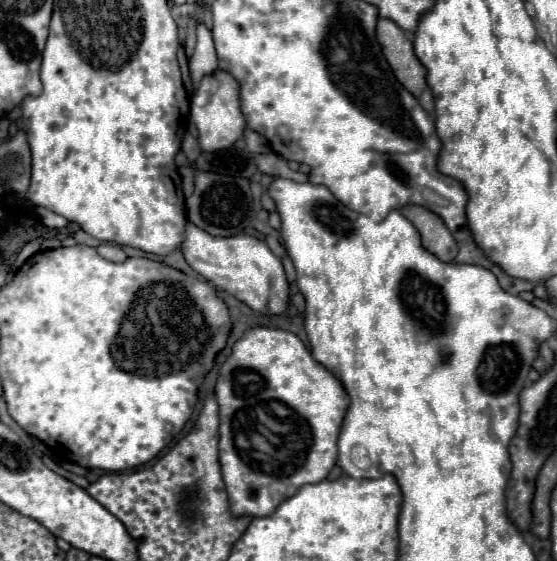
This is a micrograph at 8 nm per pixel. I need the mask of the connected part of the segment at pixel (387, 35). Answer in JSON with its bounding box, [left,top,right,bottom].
[377,18,429,100]

